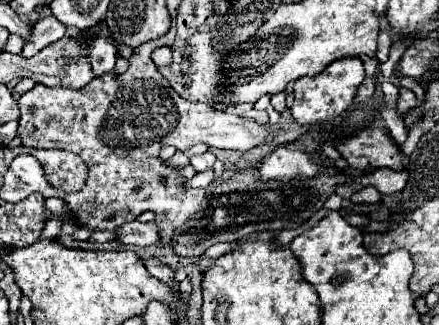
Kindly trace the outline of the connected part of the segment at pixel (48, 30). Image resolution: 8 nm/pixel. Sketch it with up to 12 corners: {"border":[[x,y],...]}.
{"border":[[53,16],[37,20],[21,56],[35,56],[41,48],[65,36]]}

